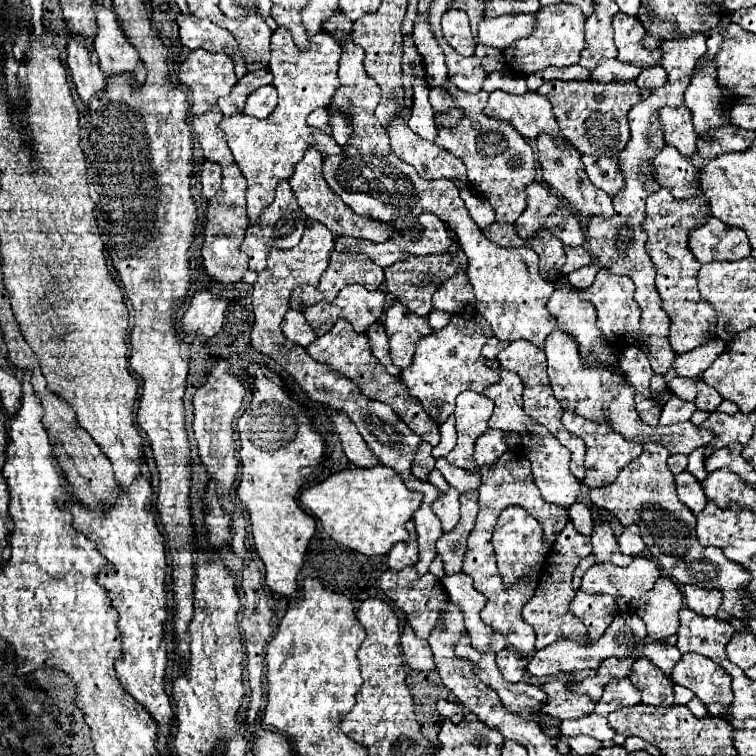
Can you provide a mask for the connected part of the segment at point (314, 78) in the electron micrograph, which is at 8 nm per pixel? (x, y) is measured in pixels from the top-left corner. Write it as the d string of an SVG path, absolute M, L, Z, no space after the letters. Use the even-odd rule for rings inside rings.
M278 27L272 35L272 59L270 59L270 73L274 75L272 85L278 89L278 105L274 113L266 119L256 119L248 115L234 115L224 117L220 121L220 129L224 131L228 139L228 147L244 173L248 181L246 189L246 201L248 201L248 219L250 225L254 225L260 217L260 213L274 201L274 189L278 179L288 179L294 173L294 165L302 159L306 147L314 141L318 141L318 149L322 155L338 155L342 153L342 147L338 143L312 127L308 127L306 117L318 109L330 105L330 99L334 97L334 91L338 89L338 59L340 59L340 45L326 33L320 31L310 39L310 49L300 51L288 29Z

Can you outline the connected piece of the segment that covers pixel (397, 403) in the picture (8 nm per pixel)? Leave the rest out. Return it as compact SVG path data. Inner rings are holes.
M338 319L334 323L334 327L328 331L328 335L318 337L314 343L310 343L310 347L306 347L306 351L310 353L312 359L322 361L326 365L330 365L334 371L342 373L344 377L348 377L350 381L354 381L360 389L362 395L366 395L368 399L374 401L382 401L386 405L390 405L394 409L394 413L418 435L422 437L426 443L430 445L438 445L440 441L440 431L438 431L438 423L422 409L420 401L416 397L412 397L408 391L404 391L406 387L402 385L402 381L398 377L392 377L386 373L386 367L382 367L382 363L378 363L378 359L374 359L368 339L364 333L356 333L348 321Z

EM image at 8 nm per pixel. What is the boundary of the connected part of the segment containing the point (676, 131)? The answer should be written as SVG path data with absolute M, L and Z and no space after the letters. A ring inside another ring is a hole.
M686 105L680 107L664 107L660 109L660 129L664 133L664 141L674 145L684 157L692 157L698 153L696 149L696 133L692 127L692 111Z

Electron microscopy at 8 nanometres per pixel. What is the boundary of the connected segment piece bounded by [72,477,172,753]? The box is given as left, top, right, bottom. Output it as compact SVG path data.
M140 477L128 493L122 491L114 507L106 509L104 515L74 505L74 527L82 531L90 541L98 541L98 551L114 565L114 571L104 571L98 583L110 589L112 605L116 605L120 619L118 627L122 633L122 659L116 661L116 673L124 689L156 719L156 749L168 751L172 731L172 705L164 691L166 671L166 645L164 643L164 621L166 621L166 551L164 537L156 525L152 511L152 487Z

